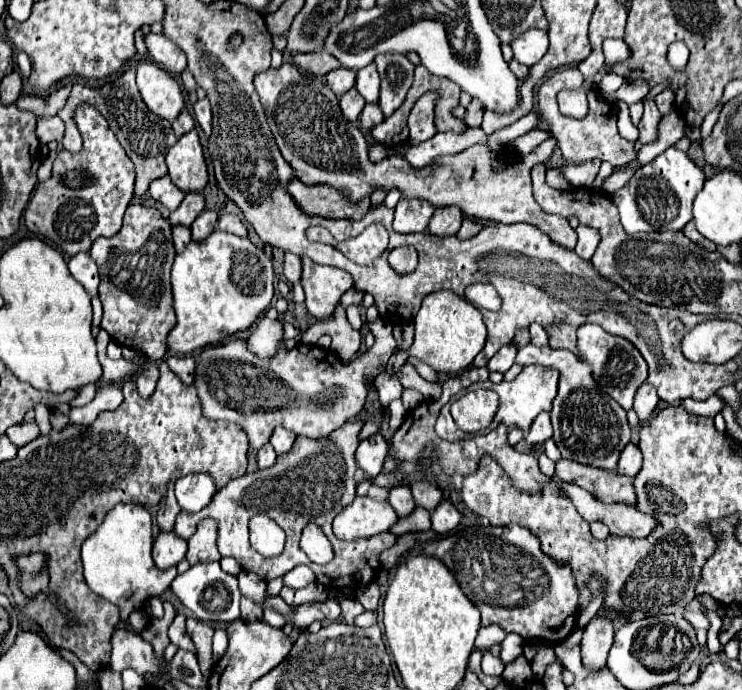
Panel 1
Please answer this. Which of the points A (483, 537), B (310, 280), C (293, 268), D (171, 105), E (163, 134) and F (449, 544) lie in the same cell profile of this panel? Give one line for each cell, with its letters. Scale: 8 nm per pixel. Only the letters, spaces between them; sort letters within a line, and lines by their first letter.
A F
B
C
D
E

